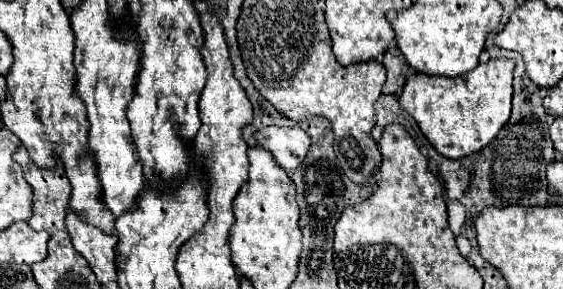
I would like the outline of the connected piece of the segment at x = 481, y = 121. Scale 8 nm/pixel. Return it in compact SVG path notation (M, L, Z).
M490 59L460 77L428 77L414 73L408 77L398 103L416 119L424 137L442 157L462 159L486 147L506 125L512 101L512 71L514 61Z

